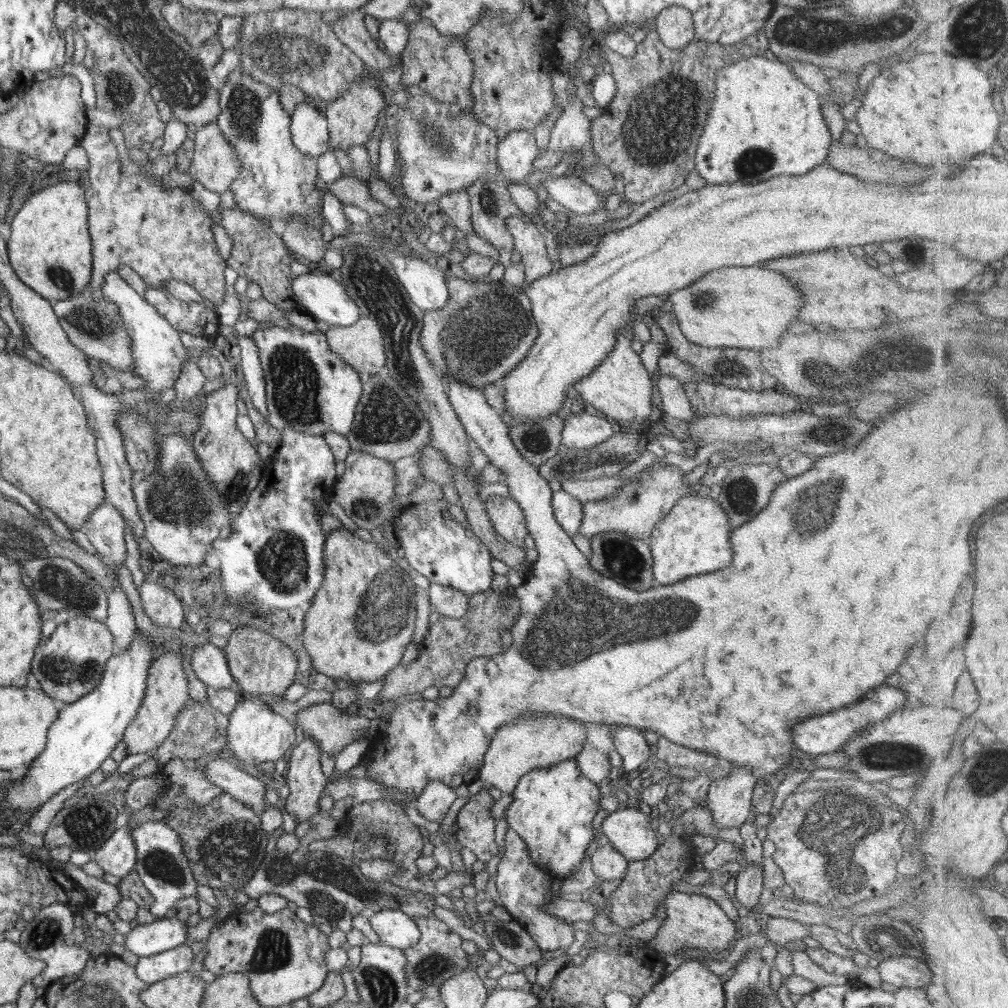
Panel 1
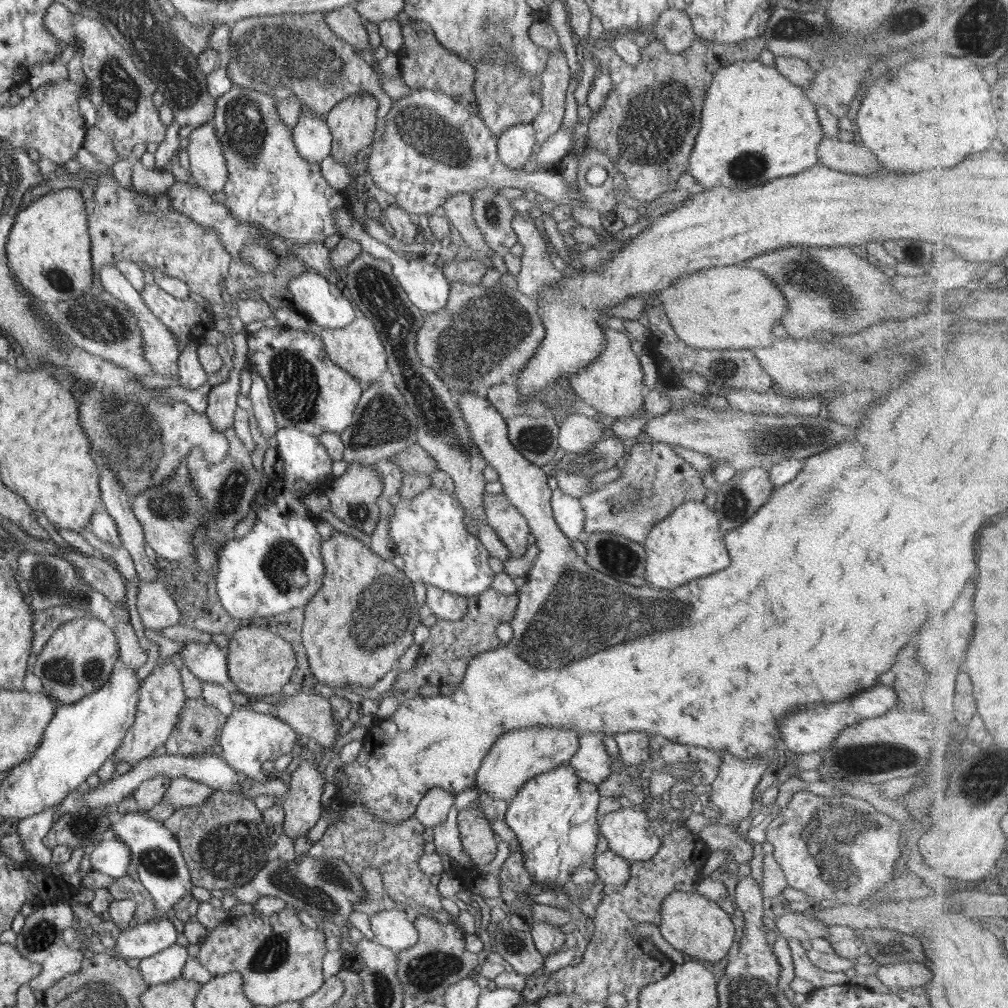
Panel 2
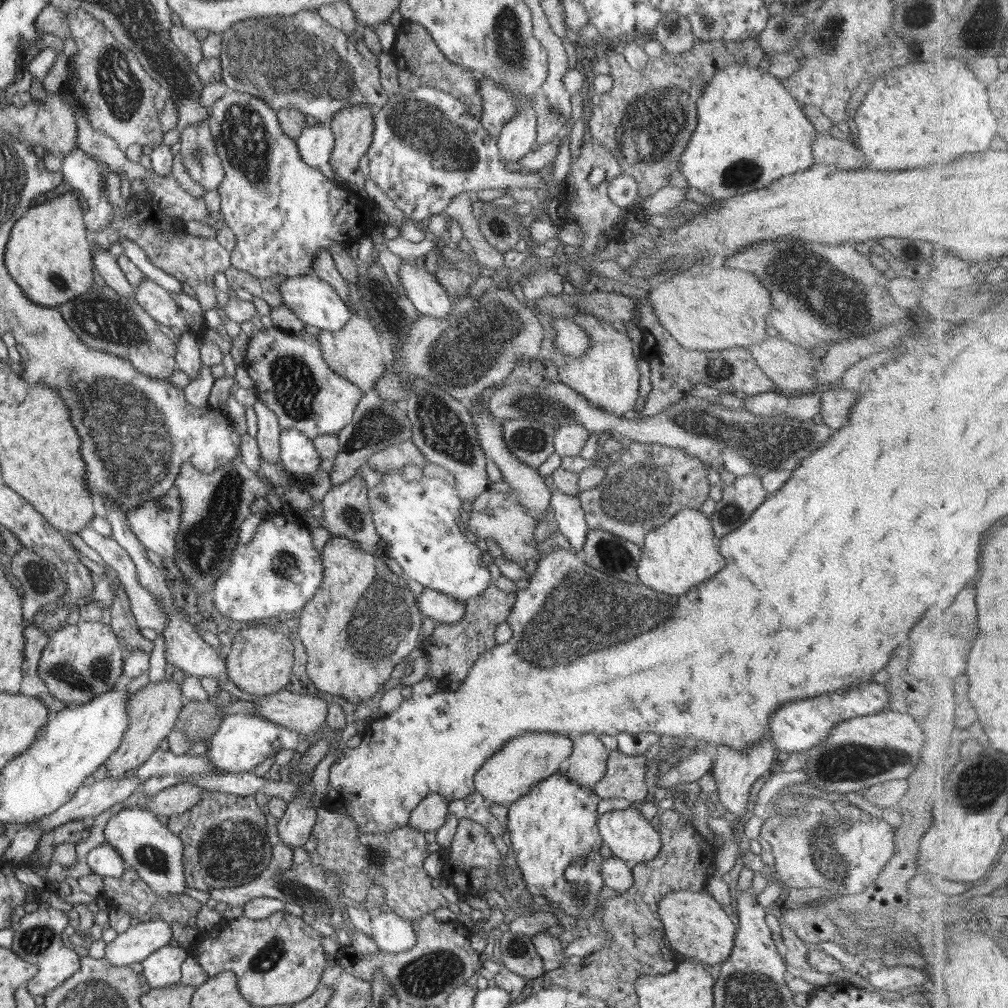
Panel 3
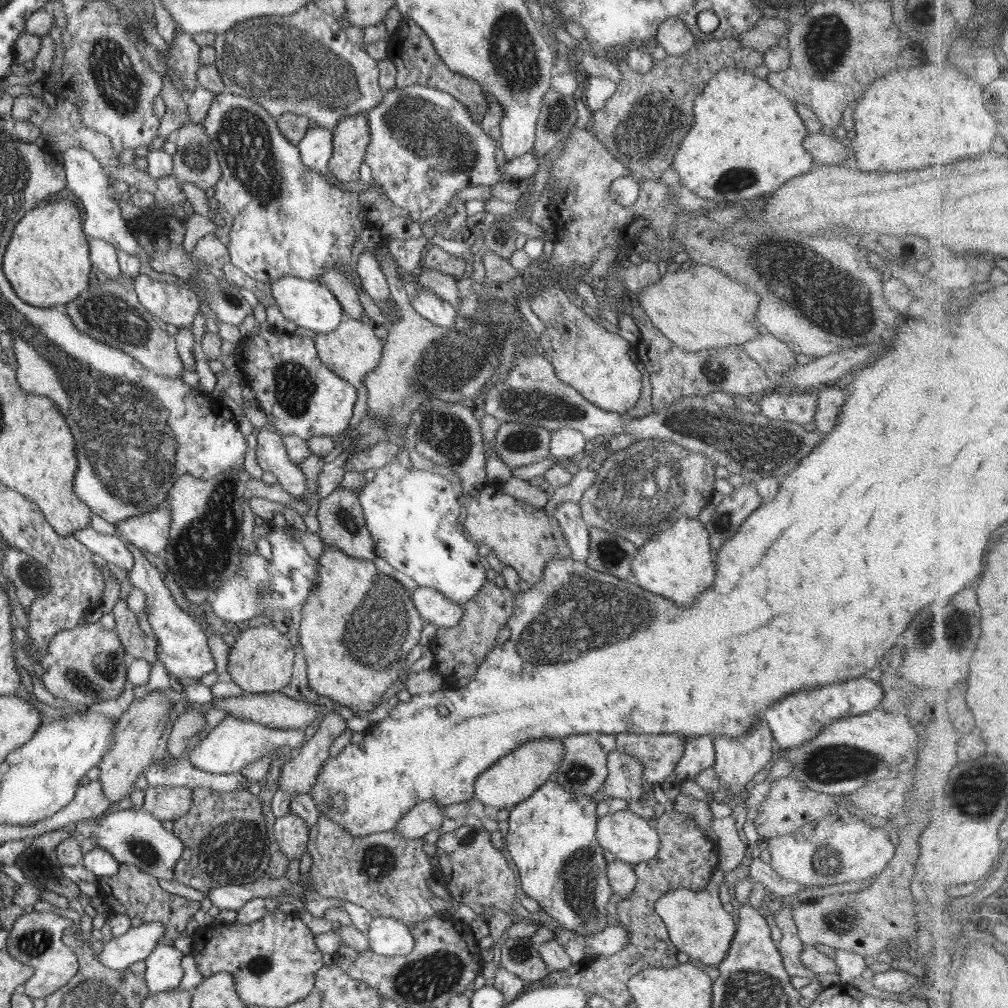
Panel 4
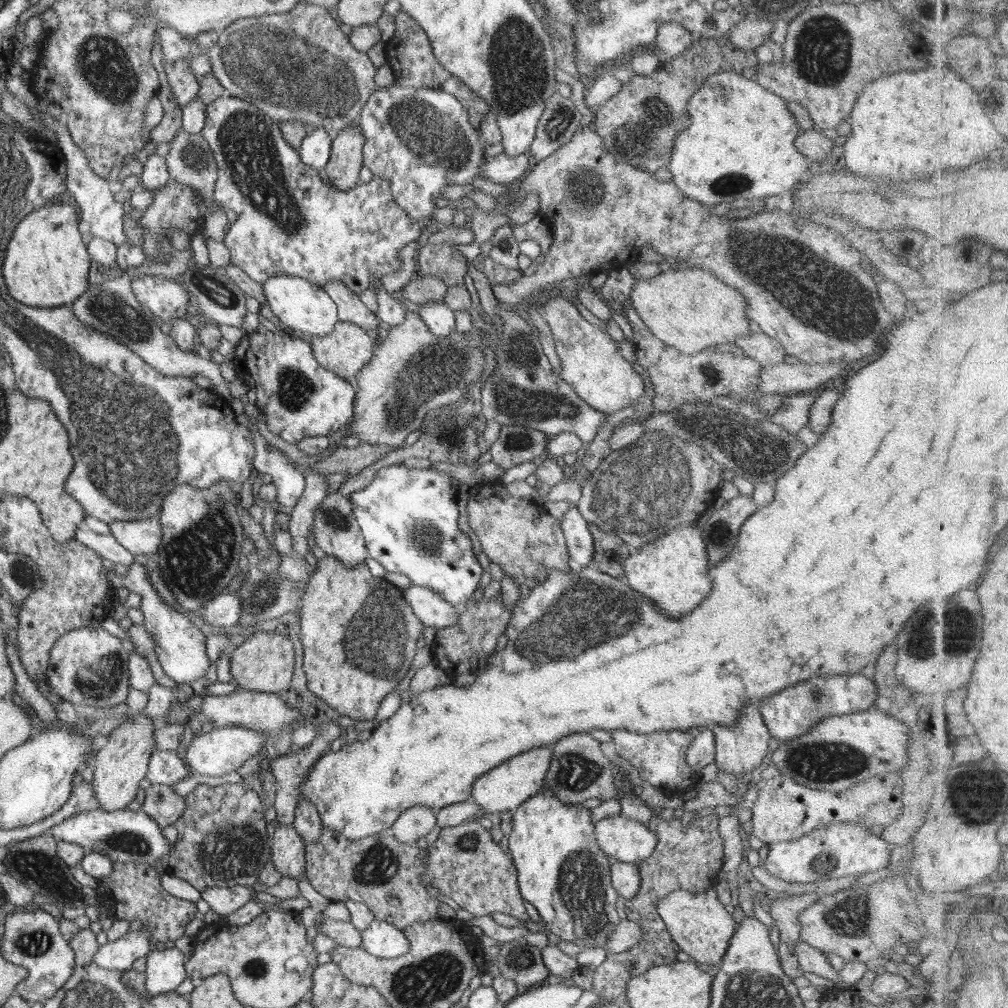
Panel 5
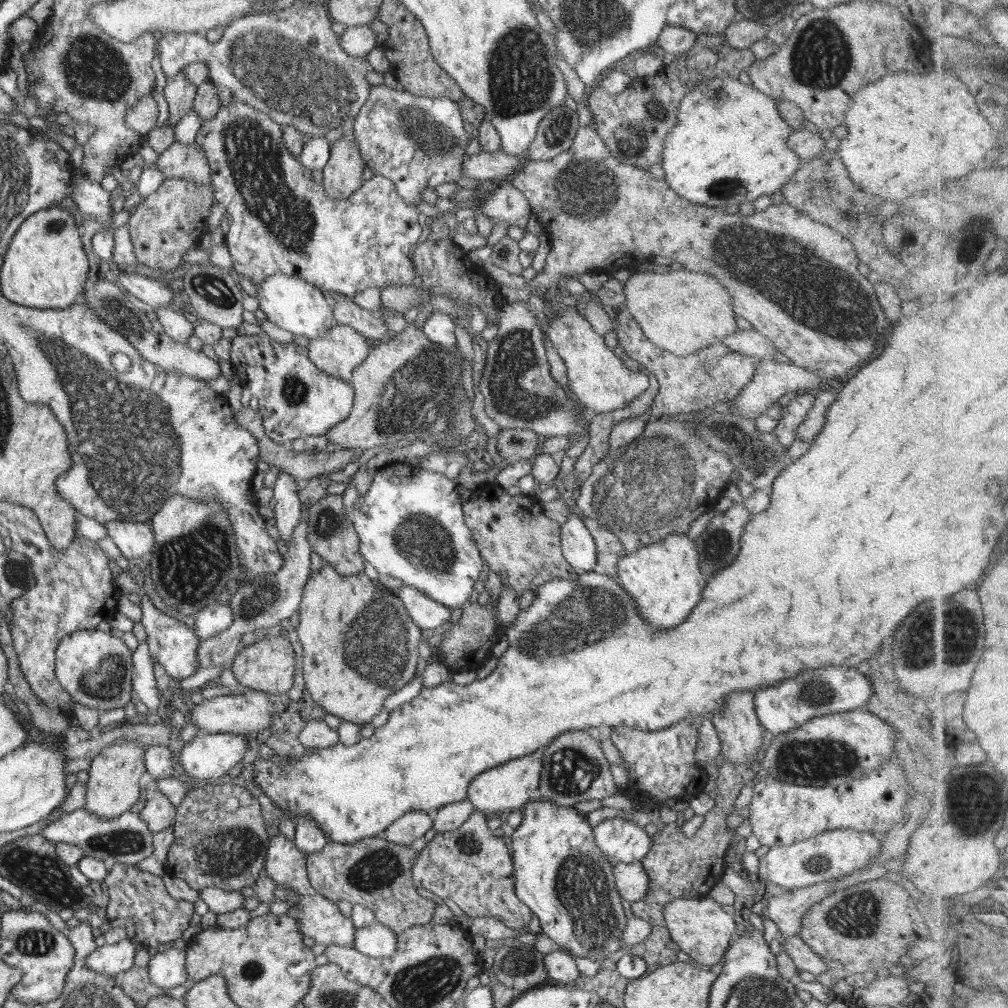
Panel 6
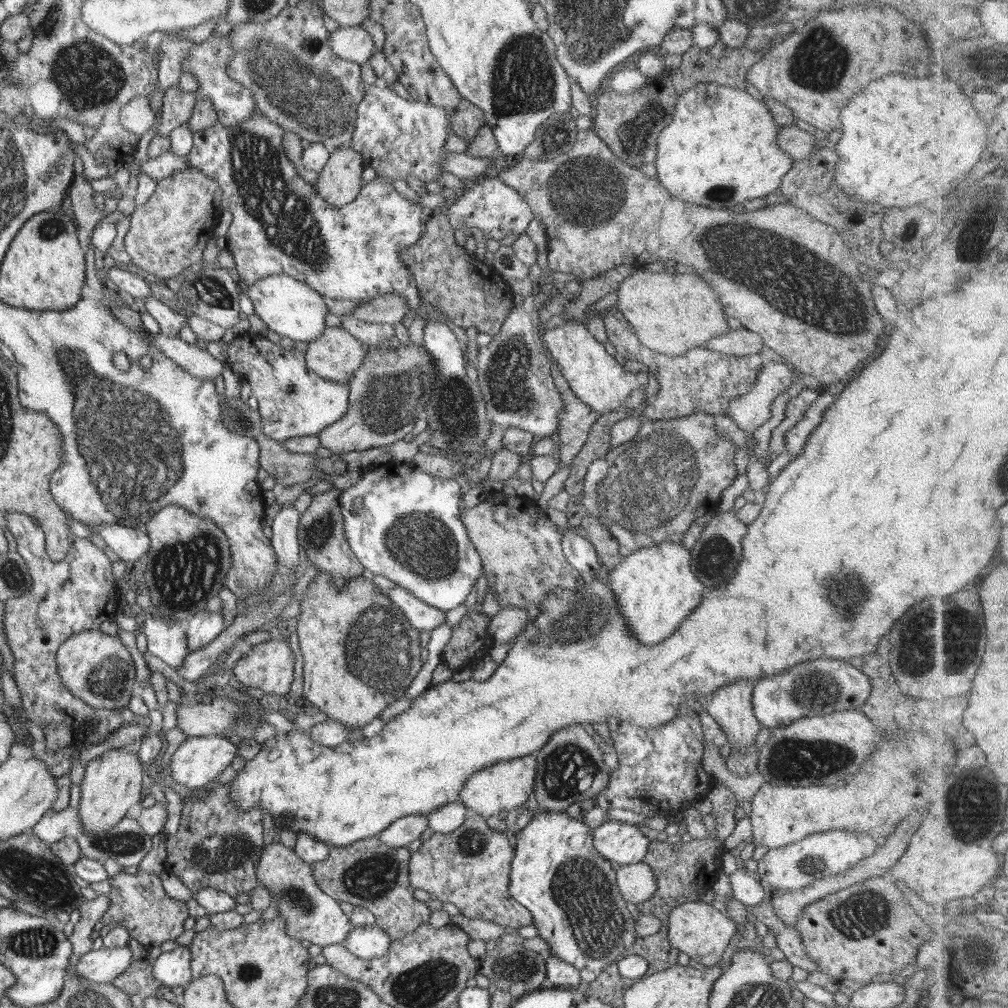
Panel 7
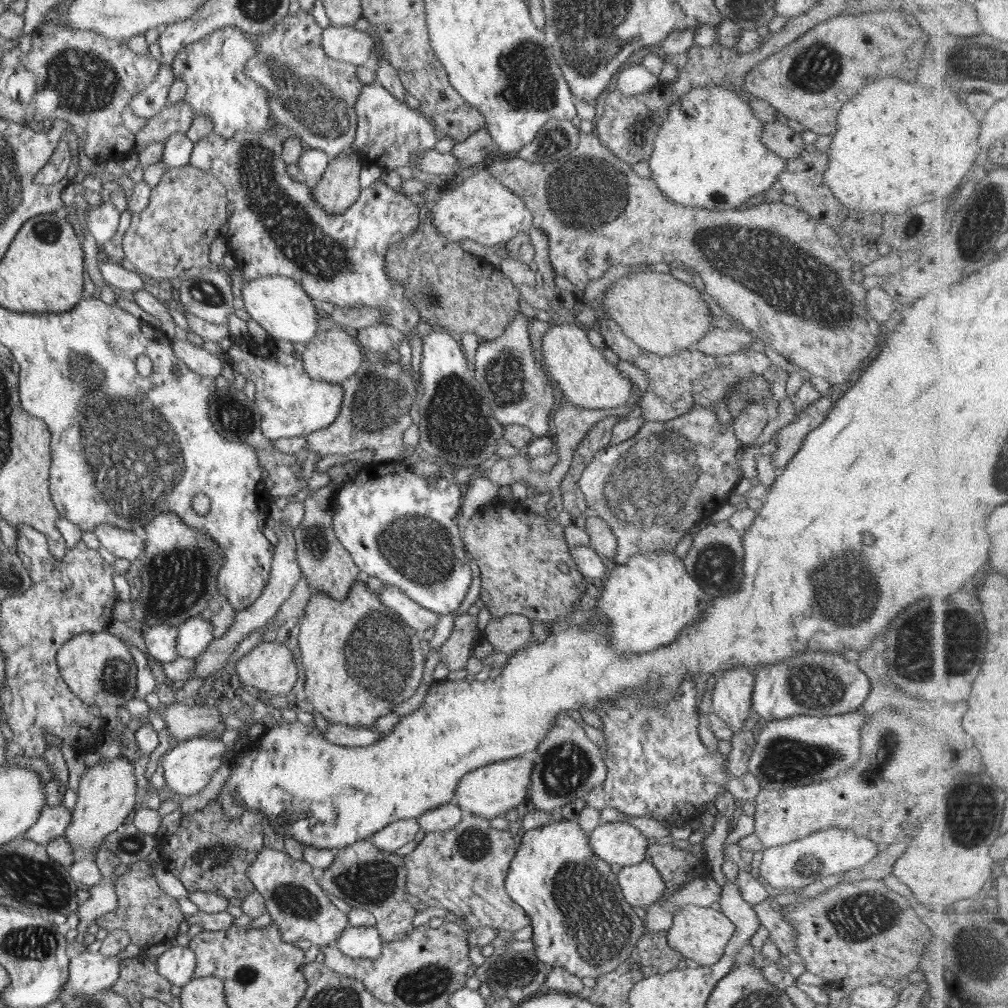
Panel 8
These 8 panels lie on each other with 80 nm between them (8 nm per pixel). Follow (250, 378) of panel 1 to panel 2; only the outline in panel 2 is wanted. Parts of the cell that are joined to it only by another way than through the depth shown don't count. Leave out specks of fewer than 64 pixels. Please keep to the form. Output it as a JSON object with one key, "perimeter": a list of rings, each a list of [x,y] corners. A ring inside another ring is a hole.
{"perimeter":[[[248,358],[243,369],[251,374],[252,379],[249,391],[250,399],[252,399],[252,409],[250,412],[256,417],[259,430],[262,432],[264,438],[268,440],[268,438],[277,433],[279,428],[276,426],[274,411],[272,411],[269,404],[267,384],[256,369],[250,368]]]}

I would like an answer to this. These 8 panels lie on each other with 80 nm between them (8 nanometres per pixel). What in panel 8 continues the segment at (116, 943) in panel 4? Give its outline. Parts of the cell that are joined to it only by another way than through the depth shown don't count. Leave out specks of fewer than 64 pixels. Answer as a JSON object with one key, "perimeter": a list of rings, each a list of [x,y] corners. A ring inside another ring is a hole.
{"perimeter":[[[131,942],[122,952],[109,957],[100,951],[92,953],[84,950],[74,953],[71,962],[71,980],[64,986],[59,1000],[64,1004],[74,997],[110,989],[119,977],[123,960],[142,956],[143,951],[143,948]]]}

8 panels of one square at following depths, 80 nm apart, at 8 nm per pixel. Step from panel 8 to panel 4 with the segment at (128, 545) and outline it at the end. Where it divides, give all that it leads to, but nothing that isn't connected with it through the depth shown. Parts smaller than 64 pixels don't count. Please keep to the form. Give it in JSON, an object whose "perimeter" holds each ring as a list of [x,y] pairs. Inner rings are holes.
{"perimeter":[[[168,499],[150,512],[139,514],[116,523],[116,534],[137,546],[138,549],[150,554],[162,554],[168,544],[171,529],[171,508]]]}

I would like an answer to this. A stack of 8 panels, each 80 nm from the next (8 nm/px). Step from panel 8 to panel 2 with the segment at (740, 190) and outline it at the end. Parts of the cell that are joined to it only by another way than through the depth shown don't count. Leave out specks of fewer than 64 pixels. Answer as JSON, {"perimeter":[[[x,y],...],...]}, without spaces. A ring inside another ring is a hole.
{"perimeter":[[[731,60],[721,65],[712,75],[702,110],[702,128],[696,136],[688,172],[702,190],[718,186],[725,189],[748,190],[763,186],[776,178],[800,174],[818,162],[818,145],[824,132],[820,127],[817,106],[805,95],[801,86],[792,84],[775,66],[761,61]]]}

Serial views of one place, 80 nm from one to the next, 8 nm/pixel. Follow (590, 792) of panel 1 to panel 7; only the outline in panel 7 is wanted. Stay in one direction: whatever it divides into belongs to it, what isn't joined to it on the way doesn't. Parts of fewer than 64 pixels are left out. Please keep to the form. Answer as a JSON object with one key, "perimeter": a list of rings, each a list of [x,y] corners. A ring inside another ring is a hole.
{"perimeter":[[[531,805],[531,807],[533,808],[532,819],[528,822],[525,828],[515,831],[512,837],[514,842],[514,856],[511,862],[508,891],[512,898],[515,898],[522,906],[525,906],[531,912],[533,923],[536,924],[539,935],[551,946],[551,955],[556,955],[558,958],[573,964],[579,971],[587,967],[587,969],[598,974],[606,965],[623,959],[624,954],[622,954],[622,952],[628,950],[636,940],[635,920],[626,907],[627,900],[624,900],[624,897],[618,890],[615,870],[612,869],[610,861],[596,850],[596,847],[593,845],[593,831],[583,820],[573,819],[565,812],[565,810],[546,811],[540,808],[535,808],[533,805]]]}

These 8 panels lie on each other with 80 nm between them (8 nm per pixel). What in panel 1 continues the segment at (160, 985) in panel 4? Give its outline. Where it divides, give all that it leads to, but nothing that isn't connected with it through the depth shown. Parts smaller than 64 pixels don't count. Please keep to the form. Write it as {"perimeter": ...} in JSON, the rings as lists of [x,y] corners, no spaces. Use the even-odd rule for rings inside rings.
{"perimeter":[[[180,945],[172,950],[147,957],[139,957],[135,965],[137,977],[148,985],[170,978],[191,968],[194,954],[188,945]]]}

